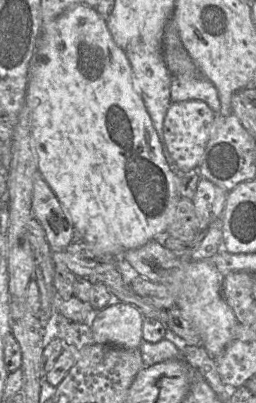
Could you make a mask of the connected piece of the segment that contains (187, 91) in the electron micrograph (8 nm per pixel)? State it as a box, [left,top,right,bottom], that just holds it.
[170,77,220,115]

